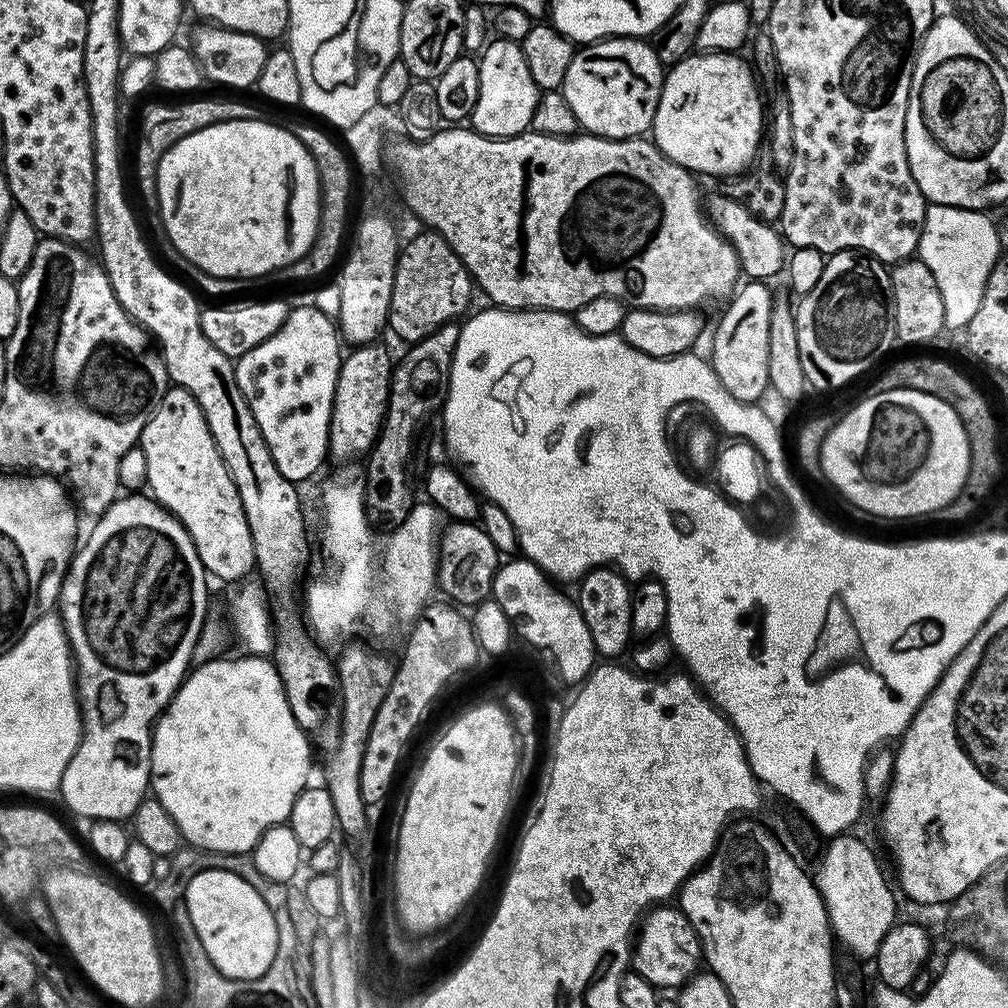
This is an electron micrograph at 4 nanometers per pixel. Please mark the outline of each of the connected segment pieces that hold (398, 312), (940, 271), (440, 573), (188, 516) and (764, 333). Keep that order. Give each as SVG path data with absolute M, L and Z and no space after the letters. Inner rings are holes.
M431 230L422 231L401 247L391 310L388 312L389 329L408 344L420 341L438 326L458 318L456 316L465 315L472 298L472 288L474 292L471 273L445 238Z
M933 204L924 213L924 229L920 231L918 258L934 274L942 294L944 327L967 329L968 323L978 314L982 298L989 287L991 272L1002 252L999 229L985 211L975 208L955 208Z
M449 523L449 528L438 536L438 563L434 568L434 580L445 592L449 601L457 605L477 606L492 594L492 579L501 563L501 553L479 523Z
M179 386L169 387L160 397L152 417L146 422L140 435L138 446L146 454L146 481L151 495L163 504L190 534L194 546L198 550L198 558L202 562L205 573L209 577L217 576L220 580L243 581L249 571L256 567L254 542L250 534L250 526L246 522L246 510L242 506L242 498L238 498L238 490L232 481L226 462L216 445L216 439L210 434L206 418L198 406L198 402Z
M751 283L746 285L744 289L741 287L731 297L731 300L733 299L732 305L725 310L724 317L721 318L720 325L716 328L716 337L712 340L712 356L710 355L713 377L722 382L722 386L735 400L741 402L759 401L756 399L764 391L767 393L770 388L768 383L768 351L770 350L770 314L772 313L774 292L767 288L769 286L767 283Z

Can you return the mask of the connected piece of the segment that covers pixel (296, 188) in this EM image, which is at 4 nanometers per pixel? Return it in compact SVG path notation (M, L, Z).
M267 119L239 120L222 122L209 128L198 130L182 138L156 165L156 193L160 203L158 215L164 223L164 232L168 240L189 260L192 268L200 268L206 274L221 278L249 278L264 276L267 272L276 272L279 268L287 269L298 260L303 260L312 250L317 235L322 227L320 222L320 175L311 154L302 146L302 142L291 130L279 128L276 124L267 124Z

